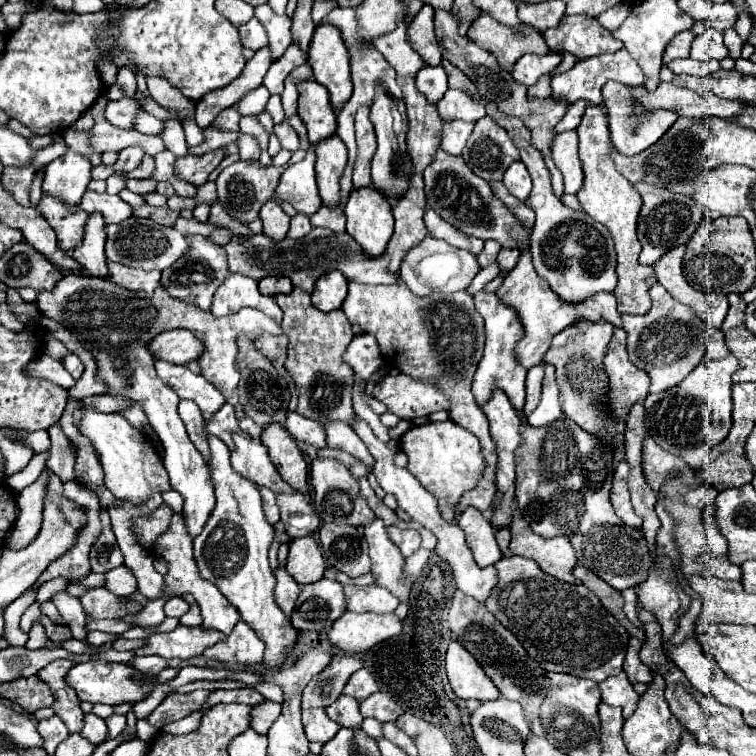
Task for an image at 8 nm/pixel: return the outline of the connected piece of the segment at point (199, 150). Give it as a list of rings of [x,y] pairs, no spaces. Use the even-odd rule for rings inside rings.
[[[203,131],[205,133],[205,143],[201,147],[191,147],[191,153],[205,155],[207,151],[215,151],[219,147],[225,147],[237,139],[237,133],[225,133],[225,131]]]

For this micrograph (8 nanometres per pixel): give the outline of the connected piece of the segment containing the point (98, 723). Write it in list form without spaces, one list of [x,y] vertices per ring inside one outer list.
[[[85,713],[83,717],[83,729],[81,729],[81,735],[85,739],[89,739],[93,745],[99,745],[103,743],[105,735],[107,735],[107,725],[101,717],[97,717],[95,713]]]

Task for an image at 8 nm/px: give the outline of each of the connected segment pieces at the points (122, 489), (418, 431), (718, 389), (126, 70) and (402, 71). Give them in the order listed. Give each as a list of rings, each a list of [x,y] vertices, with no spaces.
[[[81,407],[81,421],[79,431],[91,441],[99,463],[105,473],[105,487],[119,499],[133,499],[133,503],[141,503],[149,491],[169,491],[169,479],[165,475],[165,467],[161,467],[161,457],[157,455],[157,447],[141,435],[127,419],[119,415],[99,413],[93,407]]]
[[[453,421],[423,423],[411,427],[401,437],[401,449],[409,459],[407,471],[411,471],[419,479],[419,483],[437,497],[443,519],[449,523],[455,521],[455,507],[459,505],[459,499],[463,497],[463,493],[477,487],[485,471],[485,457],[481,453],[479,439],[475,439],[473,433],[465,431]]]
[[[733,355],[719,361],[703,361],[697,365],[681,385],[657,393],[647,395],[645,399],[645,423],[649,427],[649,435],[657,439],[657,443],[685,459],[693,469],[703,465],[703,459],[709,449],[717,447],[731,429],[731,375],[739,371],[739,363]]]
[[[129,65],[119,67],[119,75],[117,75],[117,85],[121,85],[125,89],[125,97],[133,97],[135,89],[137,89],[137,81],[135,81],[135,71]]]
[[[397,21],[397,27],[391,33],[371,39],[369,45],[381,51],[381,55],[395,67],[397,75],[415,75],[423,67],[423,59],[407,39],[405,21]]]

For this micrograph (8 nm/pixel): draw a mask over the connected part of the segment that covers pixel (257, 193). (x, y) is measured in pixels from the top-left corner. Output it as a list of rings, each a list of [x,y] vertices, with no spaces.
[[[235,161],[233,165],[225,167],[221,171],[221,175],[217,177],[217,195],[219,201],[223,203],[225,211],[233,217],[233,219],[241,219],[241,221],[251,221],[259,215],[259,209],[265,201],[271,199],[281,173],[285,171],[285,167],[263,167],[259,161]]]

